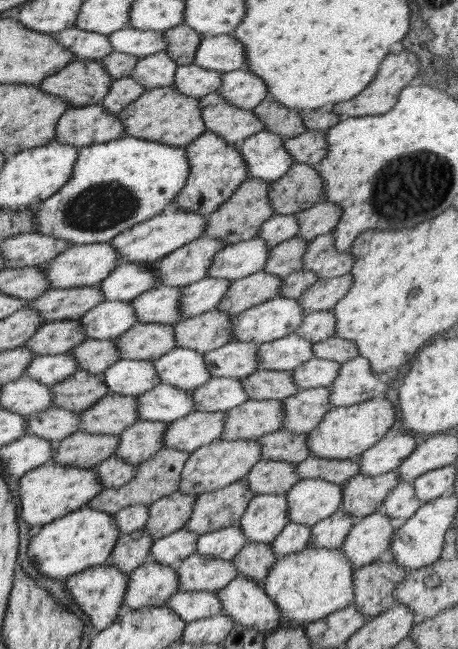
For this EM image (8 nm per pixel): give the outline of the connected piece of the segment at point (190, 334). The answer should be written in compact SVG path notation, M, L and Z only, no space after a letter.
M214 308L190 319L180 319L174 325L175 346L203 354L234 340L231 330L232 316Z

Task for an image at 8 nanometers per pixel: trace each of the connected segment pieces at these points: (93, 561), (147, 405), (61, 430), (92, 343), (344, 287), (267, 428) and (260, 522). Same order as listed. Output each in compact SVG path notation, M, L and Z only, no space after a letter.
M86 506L65 514L50 524L42 525L28 545L28 558L34 568L50 578L65 580L83 570L107 564L117 538L120 536L112 514Z
M162 384L137 396L139 420L168 422L178 420L194 411L190 390Z
M52 405L45 411L29 414L26 424L25 434L57 443L78 431L79 415Z
M86 338L68 353L75 358L81 370L87 370L90 374L103 374L109 366L120 360L115 338L106 340Z
M348 272L342 276L318 279L312 283L297 299L304 314L331 310L333 306L350 290L353 276Z
M252 400L225 411L223 440L260 438L283 428L281 400Z
M285 493L256 494L238 521L248 542L271 543L291 522Z

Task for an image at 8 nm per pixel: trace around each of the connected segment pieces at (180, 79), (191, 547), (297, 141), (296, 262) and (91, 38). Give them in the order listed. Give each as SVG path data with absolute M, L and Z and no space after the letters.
M192 63L176 69L173 85L186 96L200 98L216 92L222 82L221 74Z
M181 528L168 536L156 539L149 554L155 562L177 568L189 556L196 554L196 543L200 534Z
M307 129L304 133L285 140L283 145L294 162L315 166L328 154L325 134L326 131Z
M298 236L289 238L270 249L270 258L263 270L274 276L285 277L303 268L304 254L308 242Z
M74 26L52 35L64 48L73 52L74 59L100 60L113 52L106 34L88 32Z

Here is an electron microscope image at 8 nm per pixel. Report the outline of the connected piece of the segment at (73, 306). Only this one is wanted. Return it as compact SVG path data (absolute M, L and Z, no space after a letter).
M99 285L75 286L74 288L50 288L34 300L26 300L25 308L35 308L40 317L53 321L78 319L93 306L104 301Z

